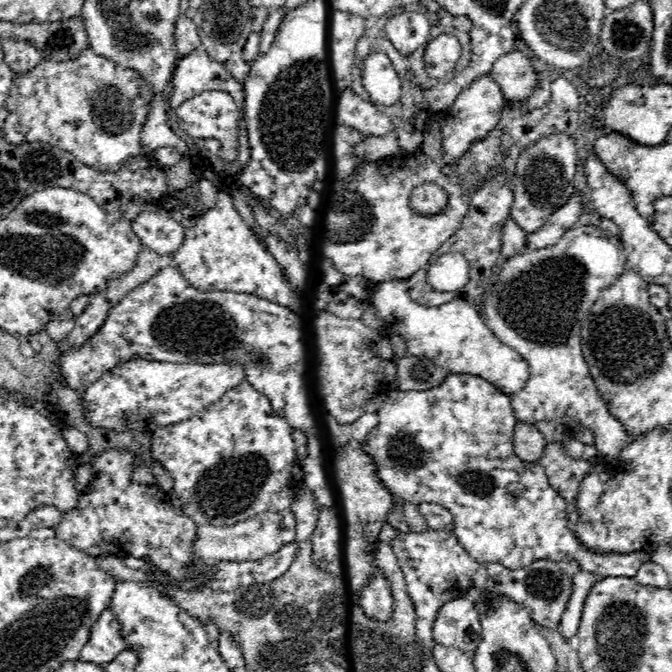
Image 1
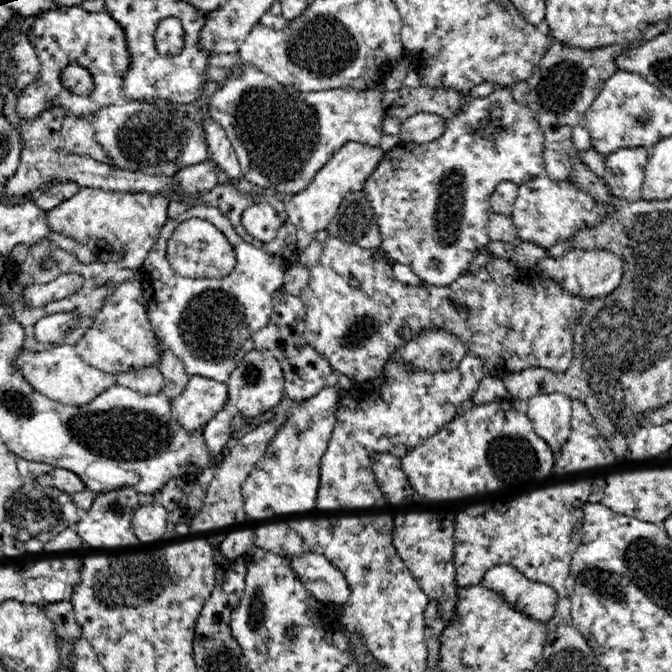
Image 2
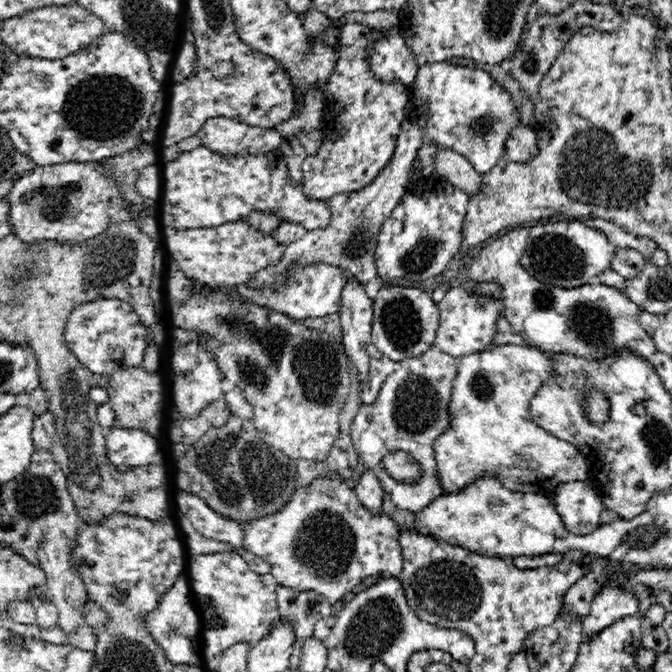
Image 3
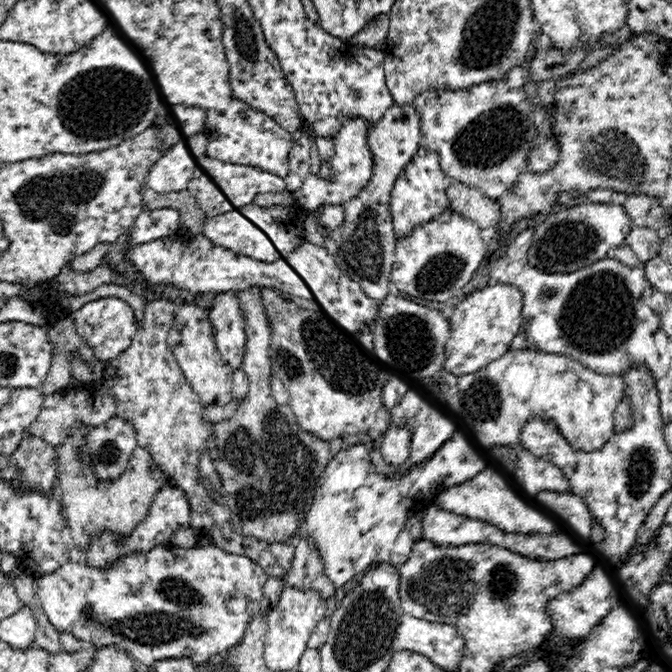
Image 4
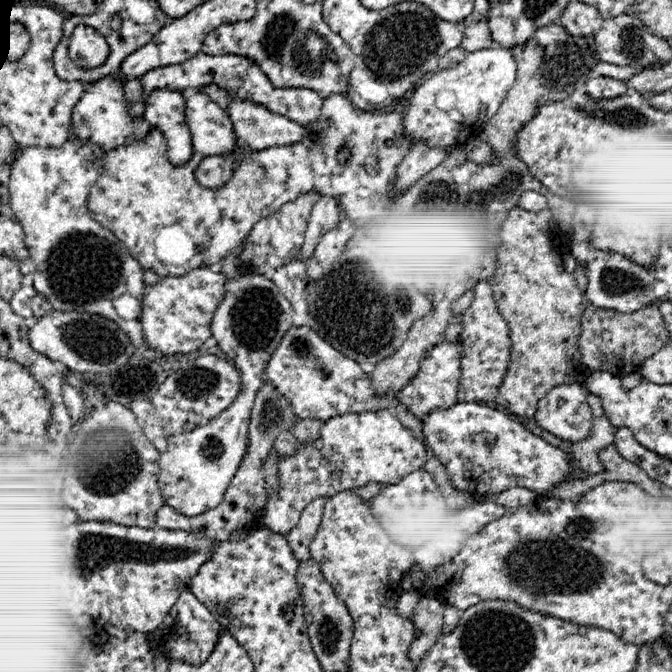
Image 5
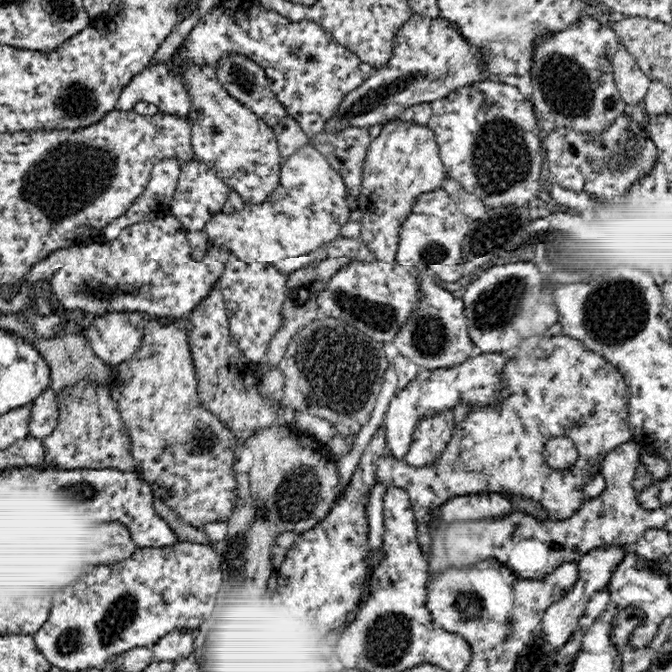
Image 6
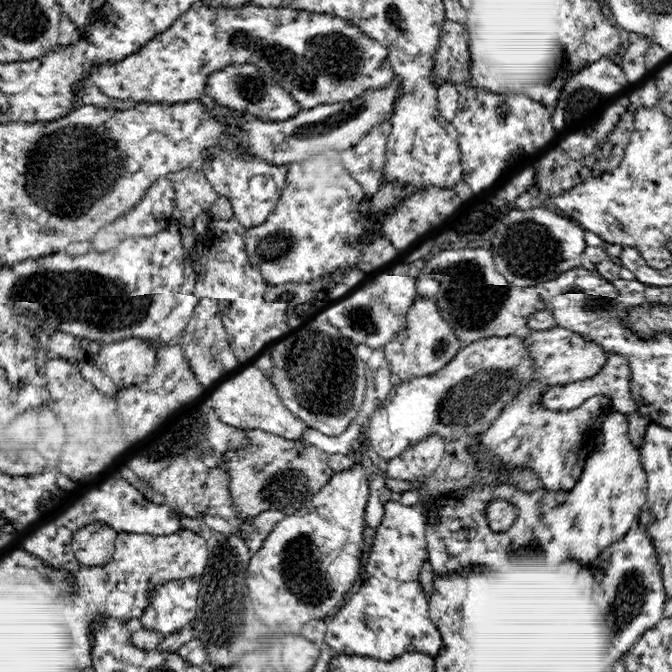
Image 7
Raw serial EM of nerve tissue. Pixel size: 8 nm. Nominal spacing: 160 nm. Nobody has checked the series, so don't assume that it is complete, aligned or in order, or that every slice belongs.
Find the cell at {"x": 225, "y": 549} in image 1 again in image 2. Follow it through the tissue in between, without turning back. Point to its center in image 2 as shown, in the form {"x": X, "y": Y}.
{"x": 549, "y": 415}

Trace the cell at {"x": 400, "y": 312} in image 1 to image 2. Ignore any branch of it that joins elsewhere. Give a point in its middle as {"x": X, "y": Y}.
{"x": 347, "y": 169}

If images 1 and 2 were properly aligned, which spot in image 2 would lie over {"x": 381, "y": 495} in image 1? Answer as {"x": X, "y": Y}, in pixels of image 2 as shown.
{"x": 488, "y": 261}

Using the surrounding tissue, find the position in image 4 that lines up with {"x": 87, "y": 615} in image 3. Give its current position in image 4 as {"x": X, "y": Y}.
{"x": 70, "y": 607}

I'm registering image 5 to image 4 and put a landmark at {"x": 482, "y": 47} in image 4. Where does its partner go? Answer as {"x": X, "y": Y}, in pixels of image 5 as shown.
{"x": 90, "y": 551}

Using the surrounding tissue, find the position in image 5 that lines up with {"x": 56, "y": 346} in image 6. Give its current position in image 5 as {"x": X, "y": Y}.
{"x": 623, "y": 426}

